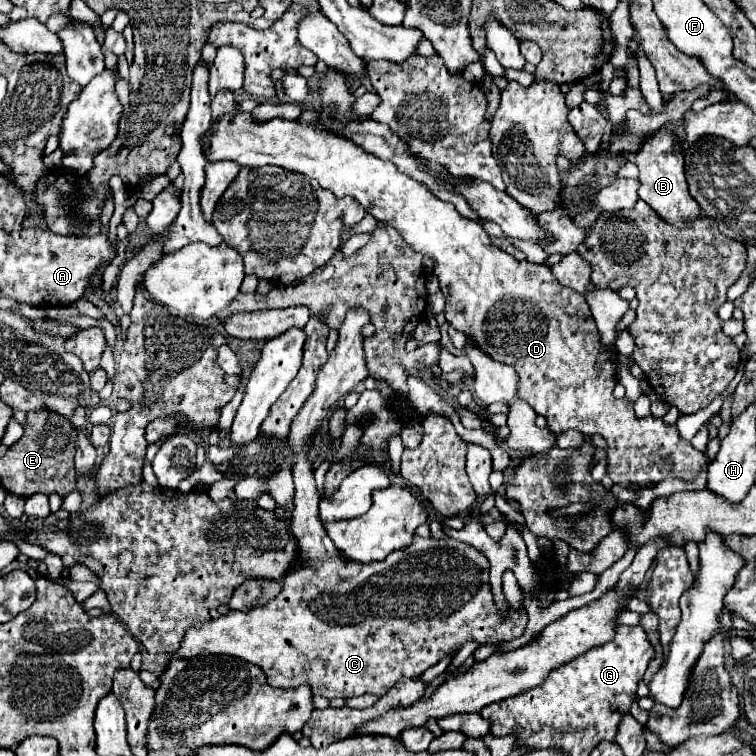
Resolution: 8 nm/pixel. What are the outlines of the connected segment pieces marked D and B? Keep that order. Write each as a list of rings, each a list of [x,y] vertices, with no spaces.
[[[236,108],[224,116],[224,120],[212,124],[212,128],[204,134],[204,152],[206,158],[216,160],[234,160],[242,166],[260,168],[266,164],[282,166],[292,172],[300,172],[308,178],[318,180],[322,188],[332,190],[338,198],[352,196],[356,198],[368,214],[372,214],[378,222],[390,224],[400,232],[400,236],[414,248],[414,252],[432,256],[434,260],[434,274],[440,280],[440,290],[446,296],[446,320],[464,334],[470,334],[484,352],[492,354],[492,358],[500,362],[512,362],[520,376],[520,396],[528,400],[528,404],[546,418],[546,428],[552,434],[562,434],[566,430],[580,430],[584,436],[600,434],[608,448],[606,448],[606,476],[620,484],[622,488],[632,486],[648,486],[658,484],[666,478],[680,478],[680,480],[694,480],[700,472],[708,470],[708,456],[706,452],[696,450],[688,440],[678,436],[676,426],[666,424],[660,418],[638,418],[633,404],[624,400],[616,400],[612,396],[614,376],[616,376],[616,352],[602,348],[600,334],[596,330],[594,320],[584,320],[576,316],[580,308],[586,308],[584,296],[578,292],[564,288],[552,276],[548,266],[532,264],[528,260],[518,262],[504,250],[490,244],[488,234],[482,226],[474,220],[464,218],[454,204],[436,198],[422,182],[414,180],[408,174],[398,172],[392,162],[380,160],[370,152],[364,152],[360,146],[328,134],[316,126],[302,126],[296,120],[282,120],[274,118],[266,124],[256,124],[250,114],[238,112]]]
[[[660,128],[660,132],[652,134],[640,152],[628,152],[628,160],[634,162],[640,170],[640,192],[638,196],[668,224],[682,230],[688,228],[694,220],[700,218],[700,206],[698,202],[688,194],[688,184],[684,178],[684,154],[680,152],[680,146],[676,144],[678,138],[670,134],[666,128]]]

